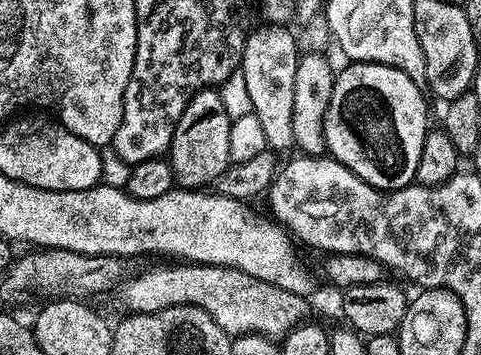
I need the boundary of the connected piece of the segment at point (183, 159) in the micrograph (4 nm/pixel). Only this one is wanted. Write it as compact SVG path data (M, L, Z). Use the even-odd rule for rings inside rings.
M205 88L189 99L179 122L175 126L173 141L167 159L173 179L182 188L205 190L216 185L230 168L231 161L231 120L223 106L220 91Z

